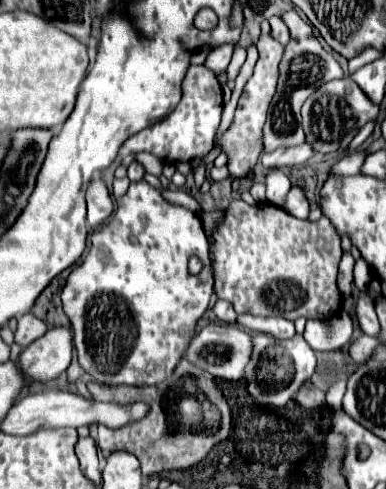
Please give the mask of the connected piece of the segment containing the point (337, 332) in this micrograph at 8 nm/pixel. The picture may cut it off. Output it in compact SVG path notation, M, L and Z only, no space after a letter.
M339 311L339 315L331 323L307 321L307 327L303 333L305 341L315 351L343 347L343 345L351 343L351 335L353 335L353 321L345 311Z

